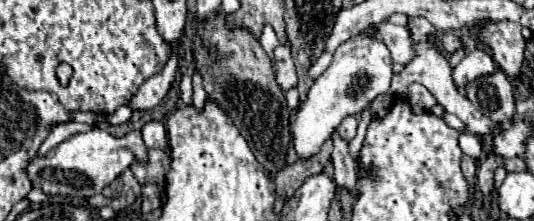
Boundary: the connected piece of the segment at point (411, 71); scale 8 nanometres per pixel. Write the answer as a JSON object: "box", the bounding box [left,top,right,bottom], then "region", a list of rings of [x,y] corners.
{"box":[388,17,500,137],"region":[[[410,17],[408,27],[410,27],[412,37],[414,37],[414,41],[416,41],[416,57],[414,57],[414,61],[412,61],[410,65],[404,67],[402,73],[396,73],[396,75],[392,77],[392,87],[390,87],[390,91],[388,91],[388,99],[406,97],[408,85],[410,85],[410,83],[420,83],[420,85],[424,85],[424,87],[438,99],[438,103],[440,103],[444,109],[448,109],[448,113],[454,113],[454,115],[466,125],[466,131],[470,131],[470,133],[474,133],[474,135],[480,135],[480,137],[494,133],[500,125],[496,125],[490,117],[484,117],[466,97],[462,97],[462,95],[458,93],[458,89],[454,87],[454,81],[452,81],[452,67],[450,67],[448,59],[442,55],[442,51],[438,49],[438,45],[428,43],[428,35],[434,35],[434,33],[436,33],[436,27],[434,27],[428,19],[424,19],[424,17]]]}

